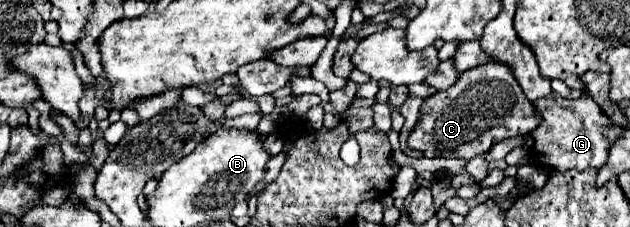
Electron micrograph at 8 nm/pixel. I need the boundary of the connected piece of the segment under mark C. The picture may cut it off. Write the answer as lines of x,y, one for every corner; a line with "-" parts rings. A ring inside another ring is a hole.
495,60
465,70
449,90
431,94
423,102
419,114
419,122
409,134
409,146
421,150
427,158
457,156
471,160
489,152
491,146
505,138
531,134
541,122
533,102
525,100
513,72

